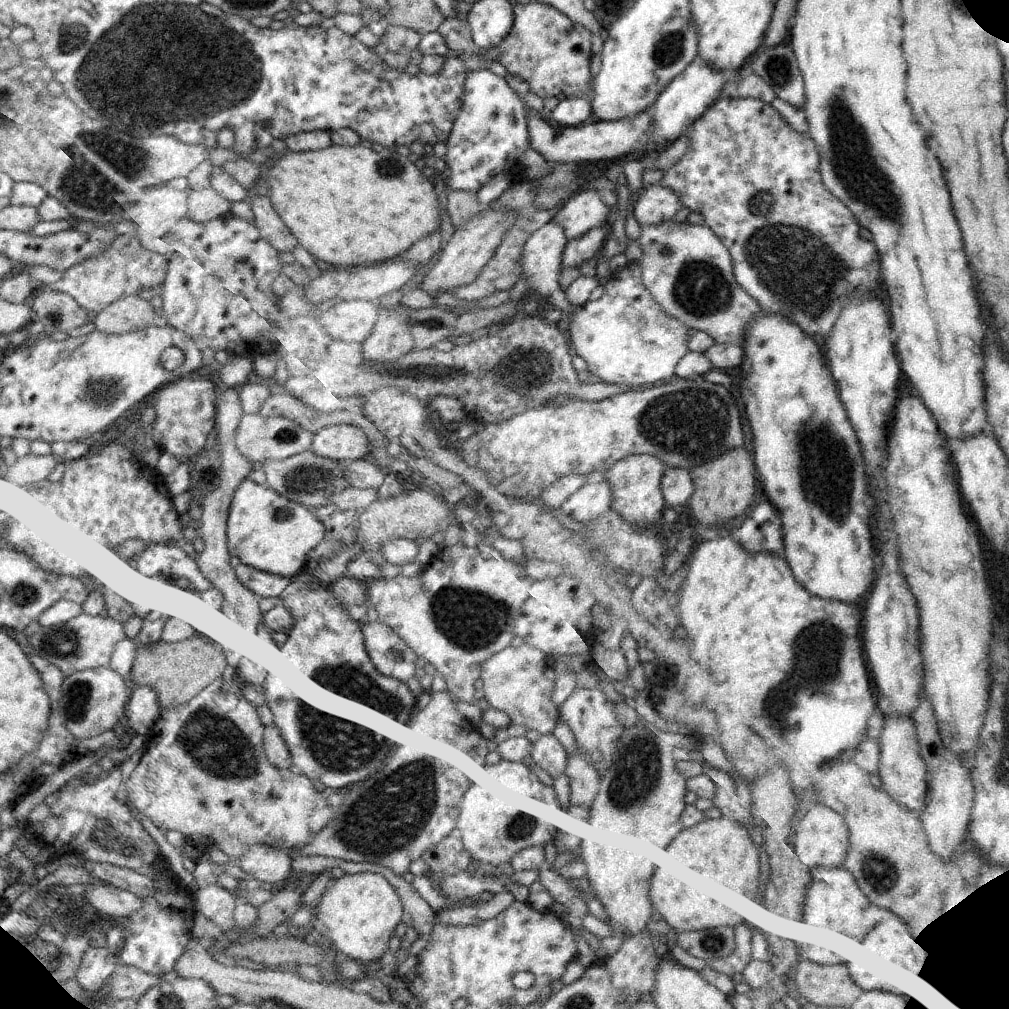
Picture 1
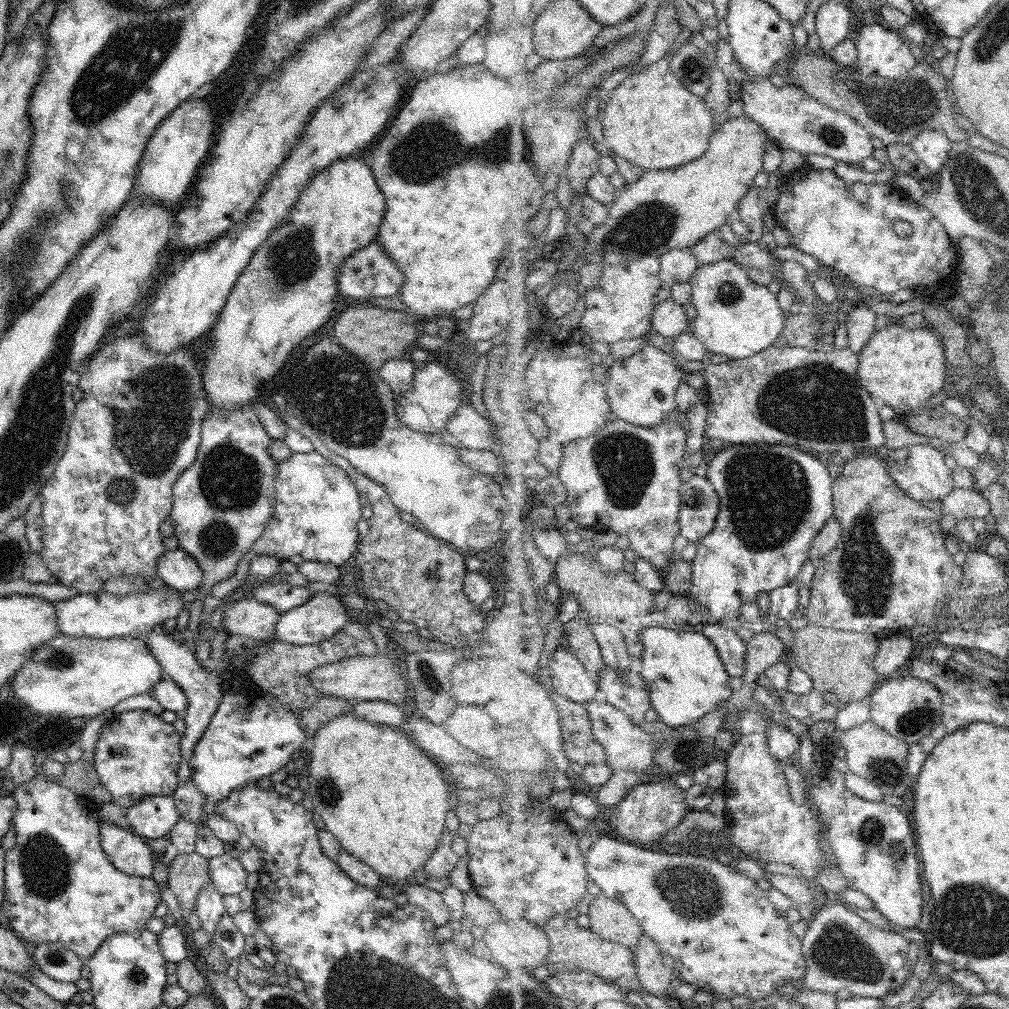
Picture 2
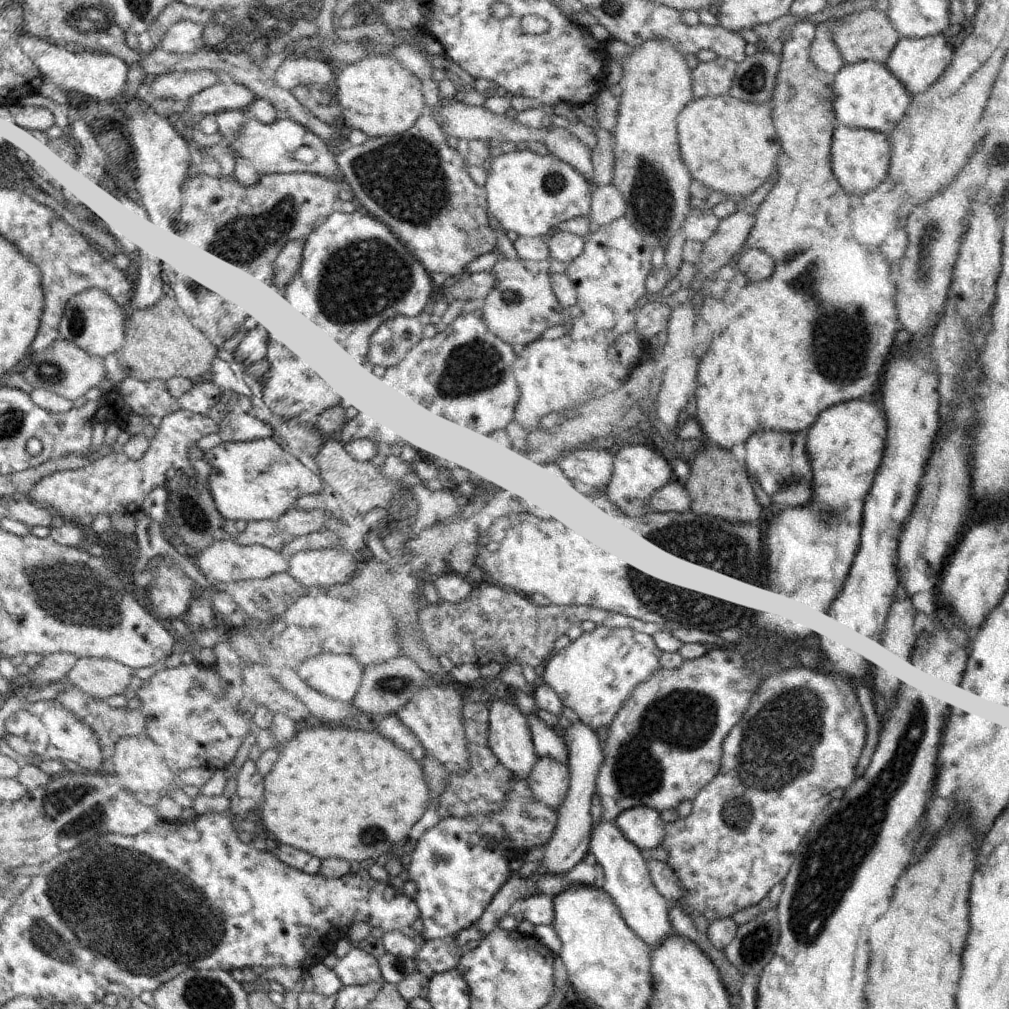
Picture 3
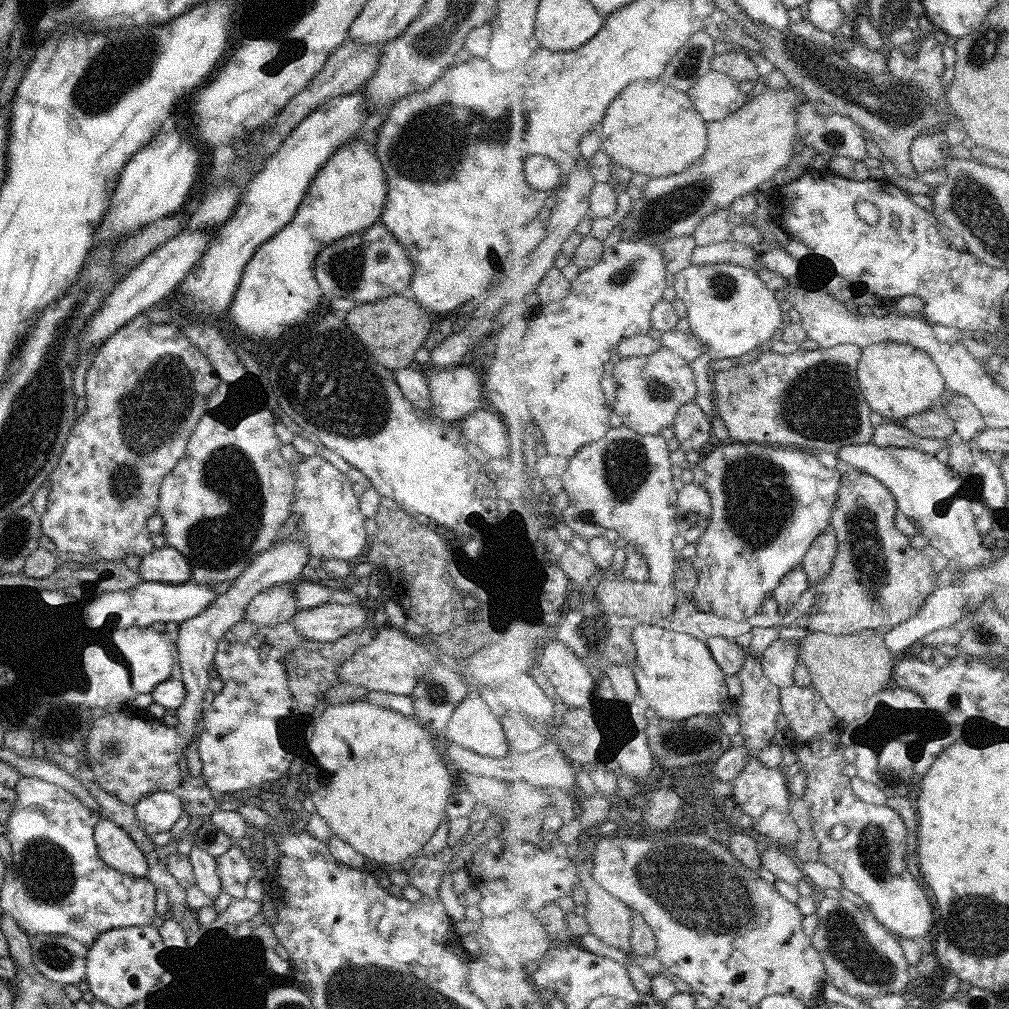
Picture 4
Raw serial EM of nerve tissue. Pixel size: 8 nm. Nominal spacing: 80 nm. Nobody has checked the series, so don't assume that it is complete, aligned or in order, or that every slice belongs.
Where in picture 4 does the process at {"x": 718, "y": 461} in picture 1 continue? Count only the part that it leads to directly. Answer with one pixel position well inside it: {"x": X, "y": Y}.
{"x": 392, "y": 331}

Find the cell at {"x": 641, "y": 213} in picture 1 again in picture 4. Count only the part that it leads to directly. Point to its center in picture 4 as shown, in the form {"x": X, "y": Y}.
{"x": 164, "y": 565}

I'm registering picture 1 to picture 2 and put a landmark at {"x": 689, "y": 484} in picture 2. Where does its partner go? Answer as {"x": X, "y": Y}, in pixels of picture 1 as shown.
{"x": 412, "y": 658}

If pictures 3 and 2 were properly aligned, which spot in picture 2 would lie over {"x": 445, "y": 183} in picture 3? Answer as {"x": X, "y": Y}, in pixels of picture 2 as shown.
{"x": 791, "y": 375}

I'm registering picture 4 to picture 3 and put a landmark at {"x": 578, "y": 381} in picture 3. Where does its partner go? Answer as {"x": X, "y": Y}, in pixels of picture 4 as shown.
{"x": 551, "y": 389}

